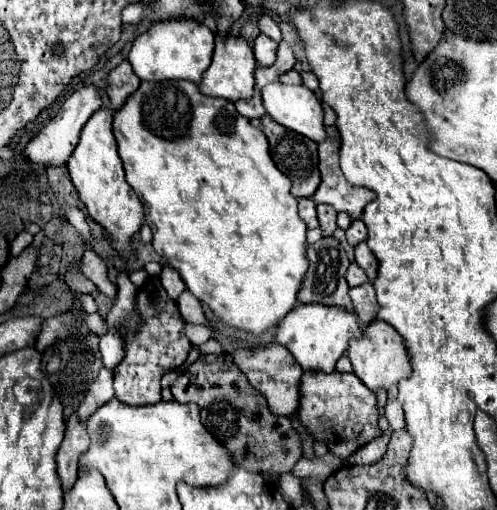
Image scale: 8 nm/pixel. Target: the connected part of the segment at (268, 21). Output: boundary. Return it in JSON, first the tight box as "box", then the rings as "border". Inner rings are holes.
{"box":[259,16,281,42],"border":[[[263,16],[263,18],[259,20],[259,28],[261,28],[261,32],[263,32],[263,34],[267,34],[271,40],[281,42],[281,30],[279,30],[279,26],[273,22],[273,18]]]}

